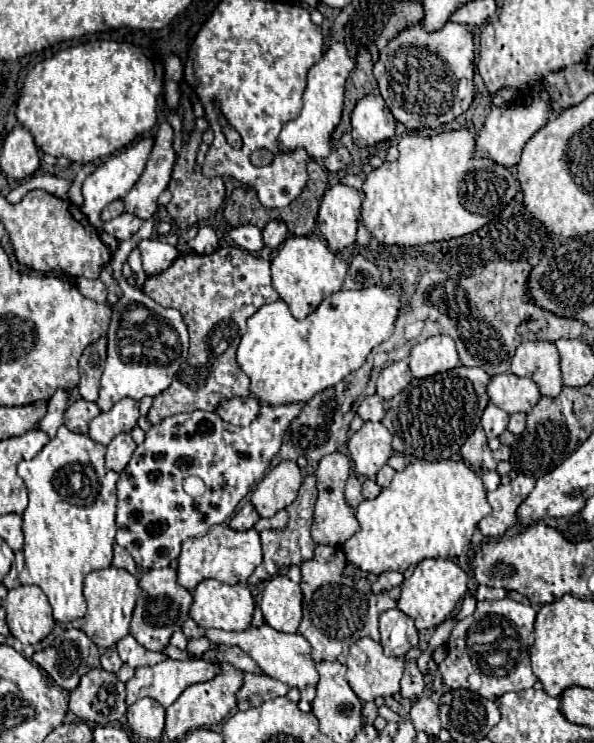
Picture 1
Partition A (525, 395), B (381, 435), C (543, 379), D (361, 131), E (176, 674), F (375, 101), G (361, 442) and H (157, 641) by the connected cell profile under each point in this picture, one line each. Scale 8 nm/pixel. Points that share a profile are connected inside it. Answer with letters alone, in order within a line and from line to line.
A
B G
C
D F
E
H

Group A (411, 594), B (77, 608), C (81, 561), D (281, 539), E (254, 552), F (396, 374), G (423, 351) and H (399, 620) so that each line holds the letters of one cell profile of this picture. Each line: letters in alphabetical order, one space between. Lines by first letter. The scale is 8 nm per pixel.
A
B C
D
E
F
G
H

